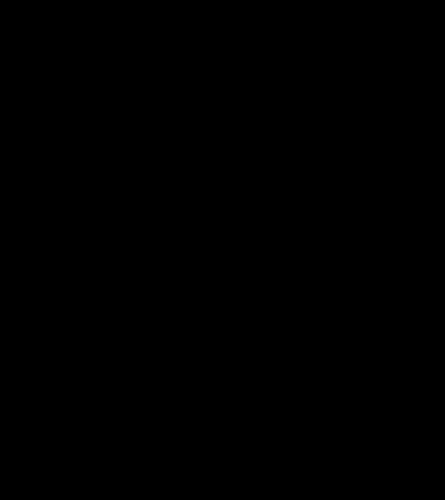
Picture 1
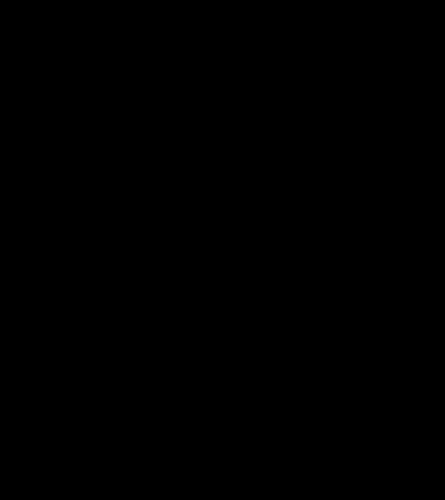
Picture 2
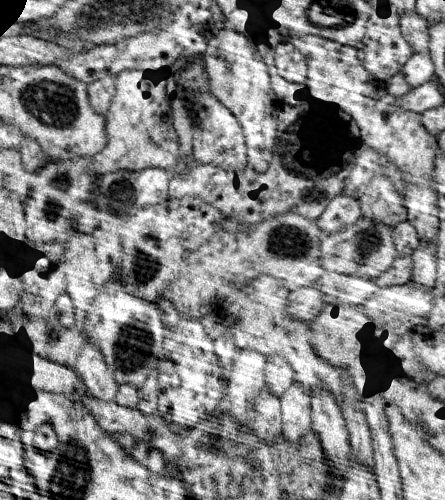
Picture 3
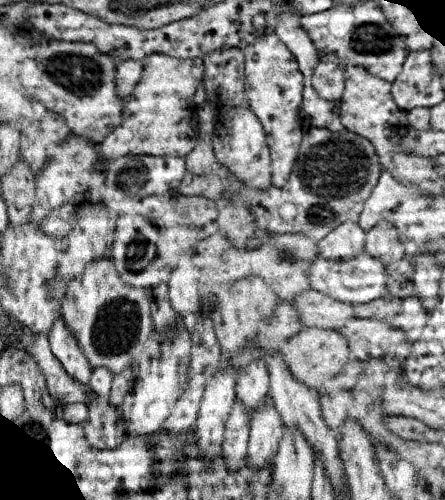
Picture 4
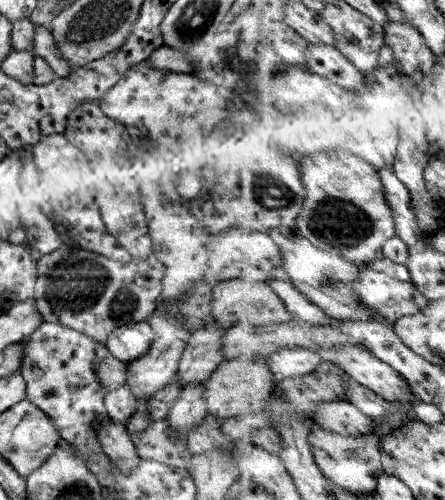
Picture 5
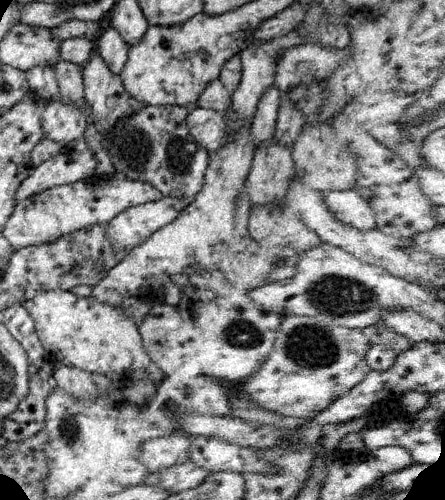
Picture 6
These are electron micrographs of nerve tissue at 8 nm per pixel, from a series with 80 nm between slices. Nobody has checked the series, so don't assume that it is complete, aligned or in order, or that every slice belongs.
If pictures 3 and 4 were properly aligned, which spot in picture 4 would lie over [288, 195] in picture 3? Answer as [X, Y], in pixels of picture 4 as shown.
[297, 209]

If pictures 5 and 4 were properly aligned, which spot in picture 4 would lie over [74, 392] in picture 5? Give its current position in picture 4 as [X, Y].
[418, 236]

